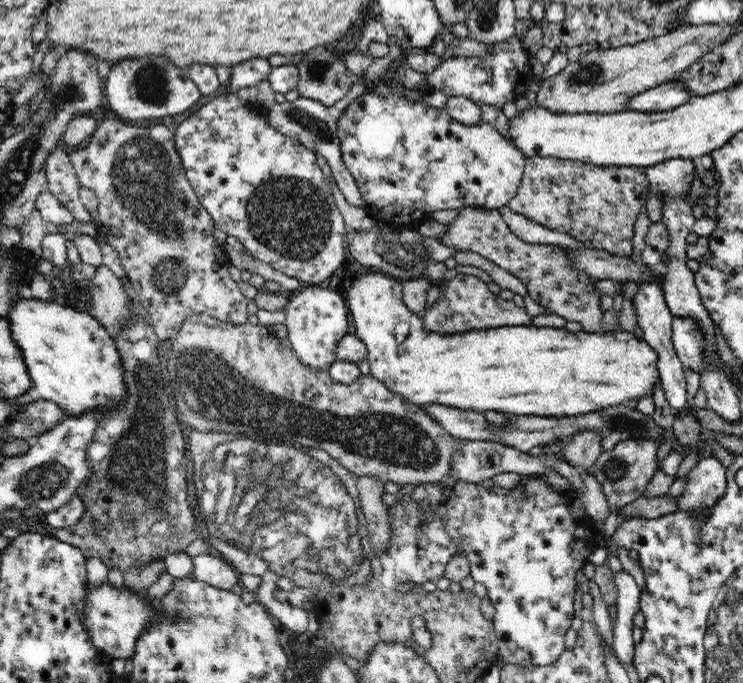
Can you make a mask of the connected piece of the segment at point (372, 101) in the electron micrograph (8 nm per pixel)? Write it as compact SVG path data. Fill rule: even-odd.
M401 55L396 58L389 68L391 74L390 81L380 80L378 83L372 83L372 87L368 88L364 94L358 96L354 102L349 104L346 109L340 114L336 122L338 127L338 138L340 138L341 154L344 164L348 168L348 171L352 174L352 177L357 183L358 189L363 196L363 200L366 202L367 210L370 218L375 222L380 222L384 226L391 227L393 229L404 229L415 227L422 223L422 219L425 214L432 214L435 211L440 210L457 210L464 207L478 207L482 209L496 209L499 210L502 206L508 205L511 198L514 198L516 191L522 182L524 176L524 166L526 166L526 157L524 153L518 150L514 145L510 144L508 140L502 134L498 133L498 130L494 128L491 123L480 123L467 125L457 120L454 120L445 109L438 109L430 107L423 100L412 101L402 96L399 89L404 87L402 83L398 83L398 80L393 77L394 67L399 67L405 64L406 55Z

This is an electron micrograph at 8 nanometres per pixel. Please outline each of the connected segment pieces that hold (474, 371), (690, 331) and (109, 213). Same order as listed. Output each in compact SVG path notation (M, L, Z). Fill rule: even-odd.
M384 272L371 273L356 280L350 286L348 296L345 299L348 305L349 316L354 320L355 335L364 342L364 346L366 347L366 360L370 367L370 375L384 383L394 393L404 397L404 400L424 407L426 405L444 405L459 409L474 409L480 412L484 410L496 410L496 412L508 413L510 416L574 417L585 415L589 412L596 412L614 405L627 404L630 400L640 398L641 396L652 397L654 386L660 386L658 353L644 339L638 339L634 333L625 330L612 333L591 333L584 330L570 332L562 327L537 327L532 324L530 326L502 326L488 330L468 330L468 332L462 332L462 334L426 333L423 329L423 317L421 313L412 312L403 301L401 282L385 275Z
M689 316L674 317L671 324L672 342L684 368L690 368L699 374L707 365L707 356L703 354L703 332Z
M105 118L102 120L95 132L90 138L80 147L70 151L70 164L78 178L80 186L84 186L96 193L99 200L99 227L101 228L102 235L106 242L112 246L119 254L121 265L126 271L126 278L131 283L131 293L134 298L147 310L149 322L156 334L158 340L168 344L171 339L175 339L179 334L180 327L183 326L184 320L189 316L197 314L207 314L214 318L232 324L248 323L248 302L246 298L238 289L237 283L232 280L228 268L230 262L226 256L223 245L218 245L212 230L214 230L215 223L212 216L201 207L197 194L193 192L185 171L180 154L177 152L175 146L175 138L172 132L164 126L152 126L150 128L140 128L123 124L120 120Z

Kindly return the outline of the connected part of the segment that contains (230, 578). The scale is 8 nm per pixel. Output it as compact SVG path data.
M209 554L193 556L192 578L207 582L219 589L231 589L236 580L237 571L224 559Z

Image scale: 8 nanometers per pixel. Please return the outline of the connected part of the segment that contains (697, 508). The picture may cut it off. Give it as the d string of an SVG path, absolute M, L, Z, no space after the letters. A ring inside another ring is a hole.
M706 456L691 465L685 487L677 497L677 510L698 514L718 502L726 490L726 468L715 456Z

